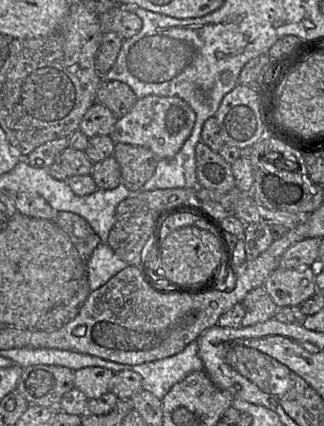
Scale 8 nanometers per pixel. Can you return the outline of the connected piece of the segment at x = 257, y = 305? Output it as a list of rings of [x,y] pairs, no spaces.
[[[263,286],[248,292],[241,303],[245,310],[241,327],[253,326],[257,323],[272,319],[279,308]]]

